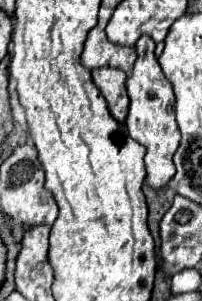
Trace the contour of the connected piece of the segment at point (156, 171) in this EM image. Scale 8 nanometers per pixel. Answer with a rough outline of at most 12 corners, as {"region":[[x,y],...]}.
{"region":[[154,40],[136,42],[126,82],[128,134],[146,148],[146,182],[162,190],[180,146],[172,84]]}

